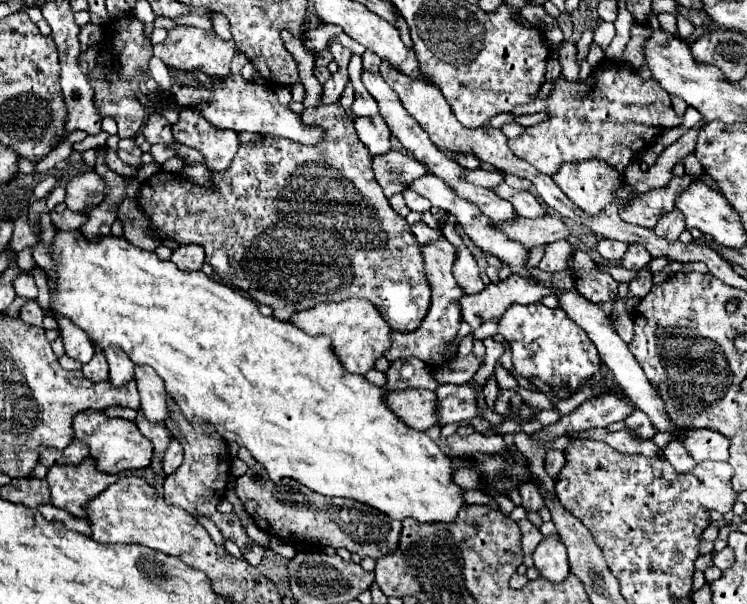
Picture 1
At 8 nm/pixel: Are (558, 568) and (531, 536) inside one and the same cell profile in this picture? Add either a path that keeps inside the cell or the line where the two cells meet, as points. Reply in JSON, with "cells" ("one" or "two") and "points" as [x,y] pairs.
{"cells":"two","points":[[533,555],[534,550],[536,550],[538,544],[540,544],[543,538]]}

